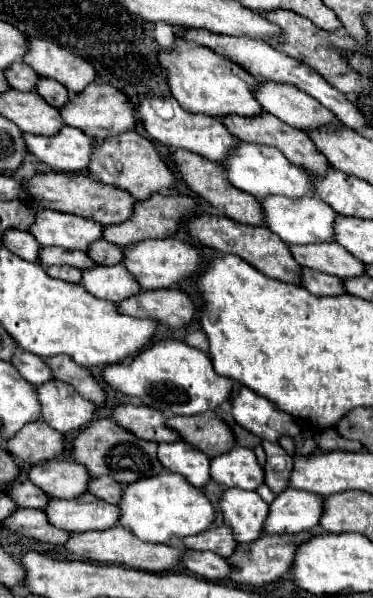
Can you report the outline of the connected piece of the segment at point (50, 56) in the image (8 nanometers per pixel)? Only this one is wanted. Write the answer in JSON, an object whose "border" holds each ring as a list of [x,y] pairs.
{"border":[[[26,35],[26,39],[28,55],[24,55],[24,63],[28,63],[28,67],[32,67],[38,75],[56,79],[72,93],[82,91],[96,79],[94,67],[72,51],[30,35]]]}

